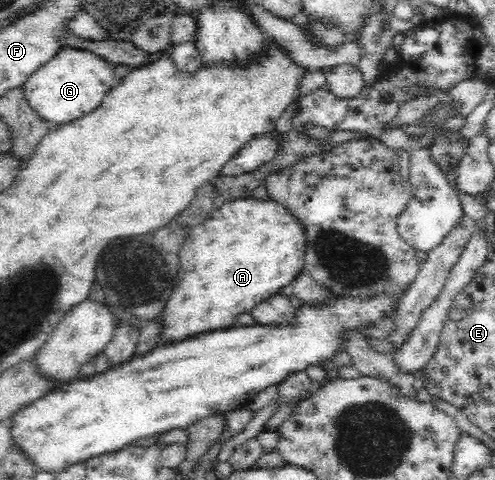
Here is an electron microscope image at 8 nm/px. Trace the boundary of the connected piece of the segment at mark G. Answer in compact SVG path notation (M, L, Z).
M60 48L53 58L25 79L20 89L34 114L54 127L93 112L107 92L117 86L113 72L112 65L92 52Z

